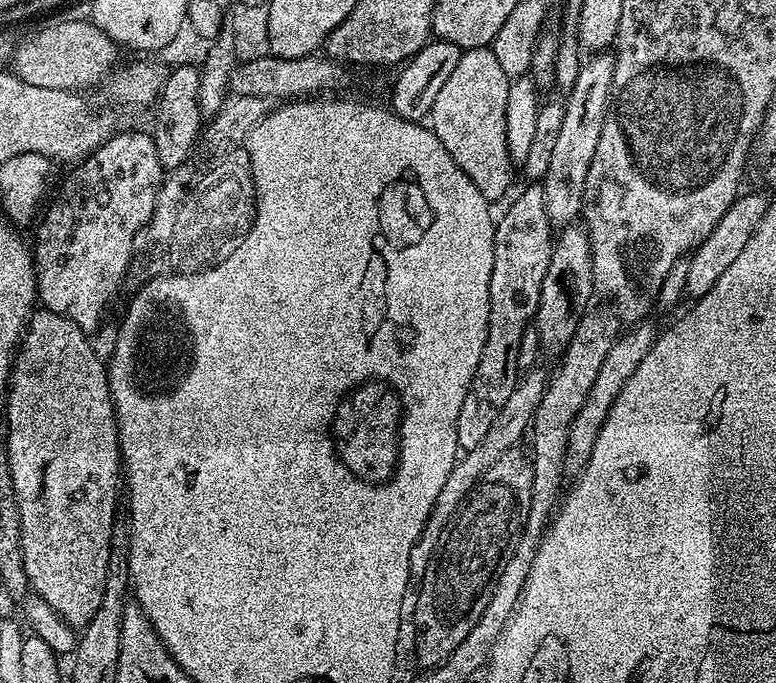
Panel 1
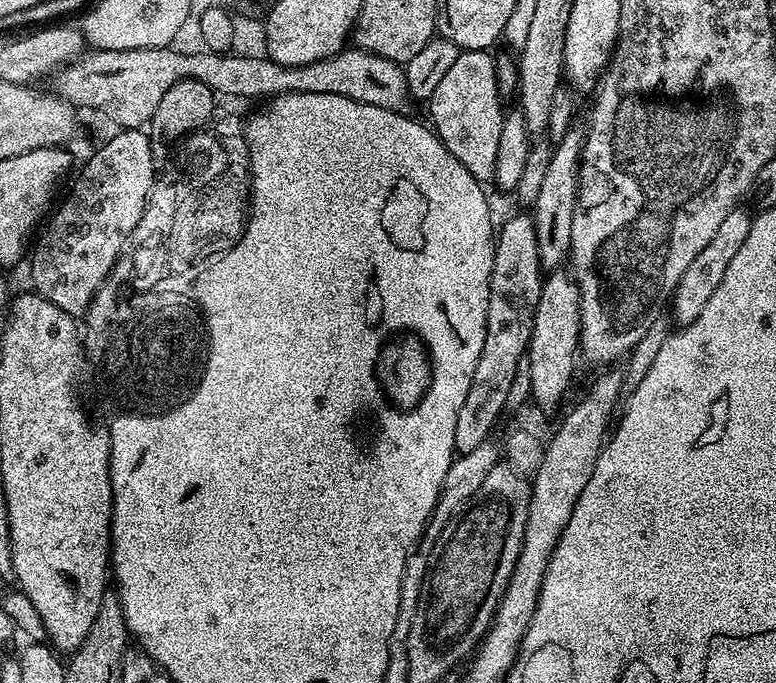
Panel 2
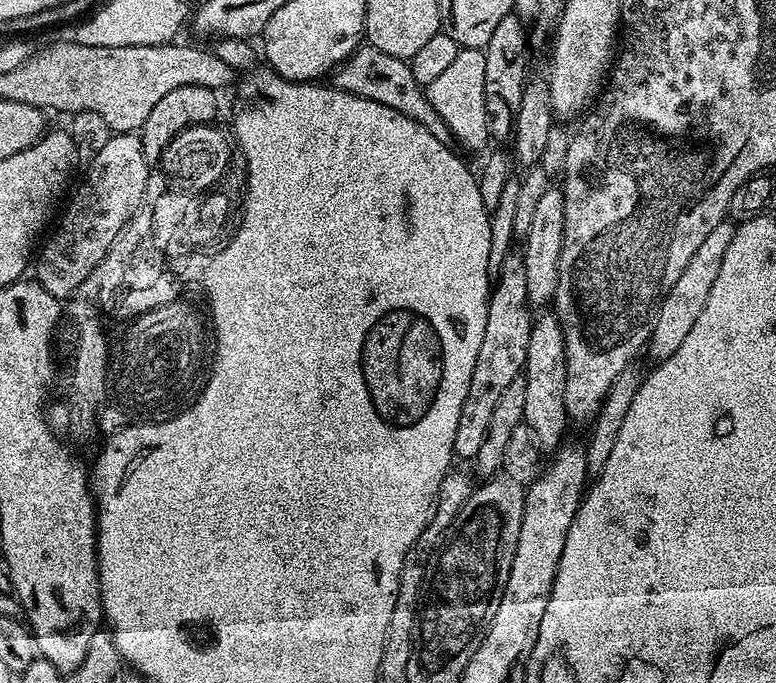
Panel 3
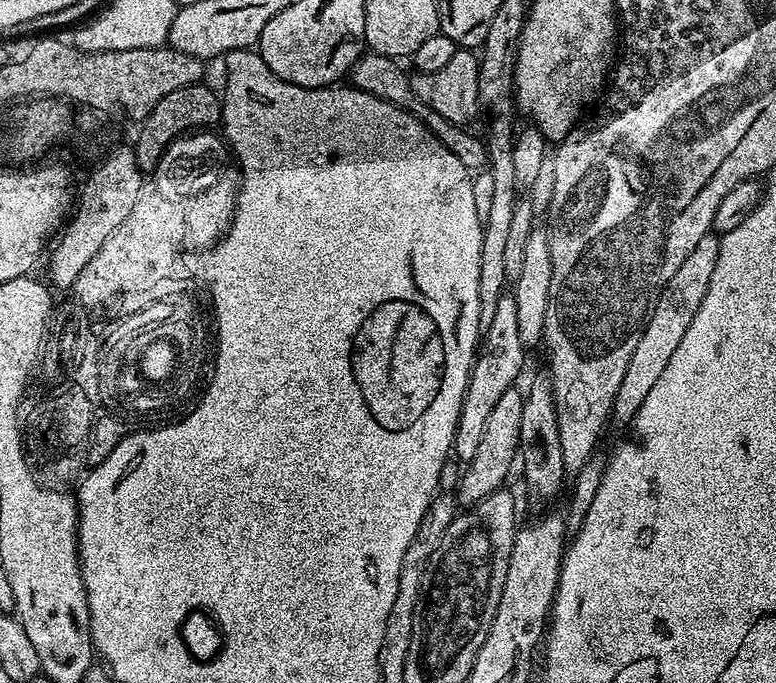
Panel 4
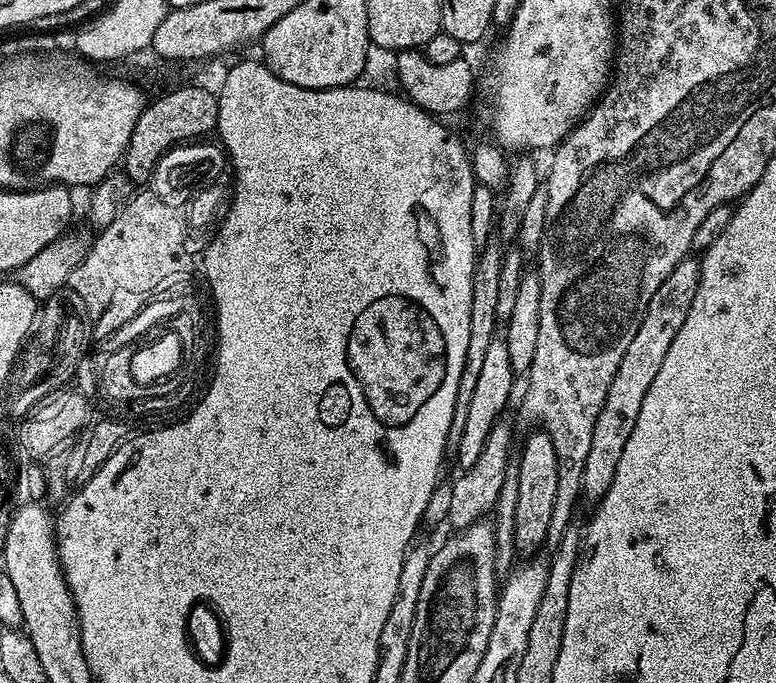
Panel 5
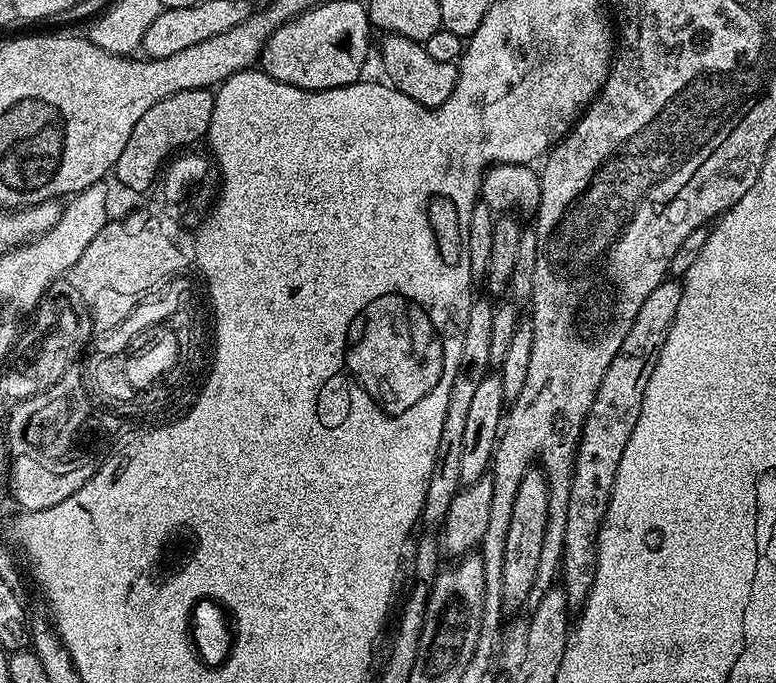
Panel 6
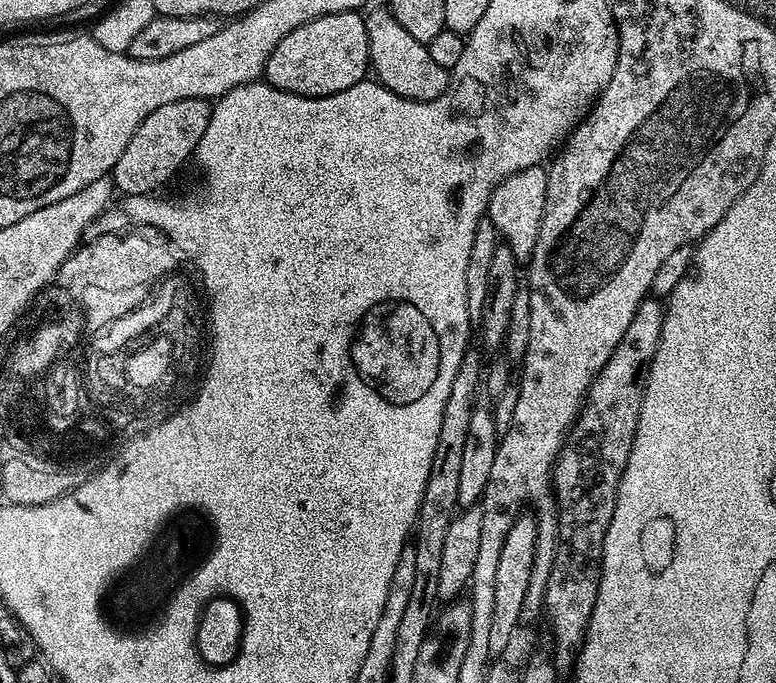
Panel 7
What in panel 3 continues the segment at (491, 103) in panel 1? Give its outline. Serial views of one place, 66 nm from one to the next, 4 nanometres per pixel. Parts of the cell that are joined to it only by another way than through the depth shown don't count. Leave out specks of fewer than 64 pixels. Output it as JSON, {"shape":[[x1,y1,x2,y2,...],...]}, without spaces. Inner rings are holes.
{"shape":[[461,48,446,71,426,85,428,101,447,122,457,145,464,148,484,148,490,144,486,118,486,58,483,48]]}

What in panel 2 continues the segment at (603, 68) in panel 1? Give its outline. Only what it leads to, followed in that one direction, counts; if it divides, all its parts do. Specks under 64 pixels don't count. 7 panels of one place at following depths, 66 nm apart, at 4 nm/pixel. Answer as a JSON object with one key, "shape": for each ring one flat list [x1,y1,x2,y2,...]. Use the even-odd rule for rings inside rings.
{"shape":[[574,126,566,138,554,146,538,198,530,207,530,215,536,222,540,267,544,270,559,269,563,265,560,263,563,260,565,263,572,251,570,230,574,226,574,206,580,198,580,155,584,149,585,135,583,127]]}

